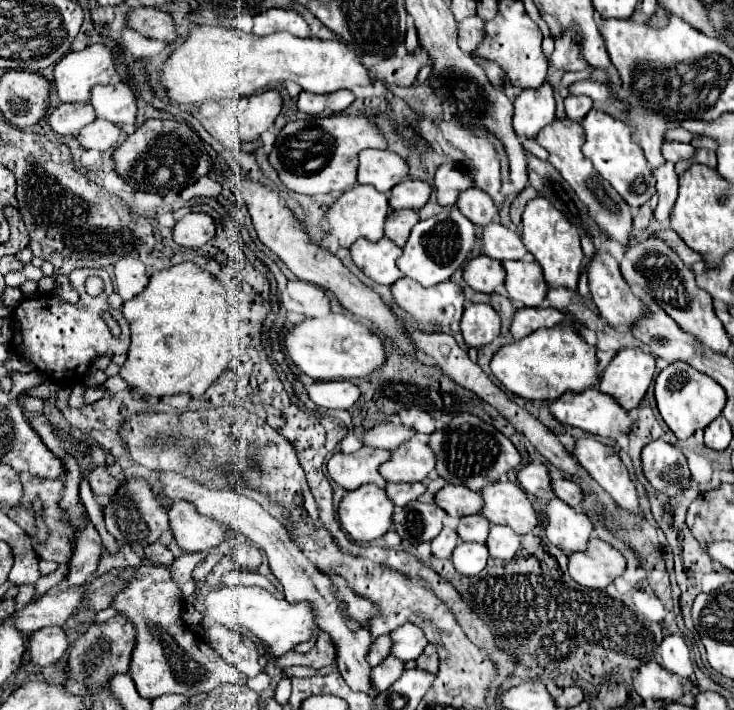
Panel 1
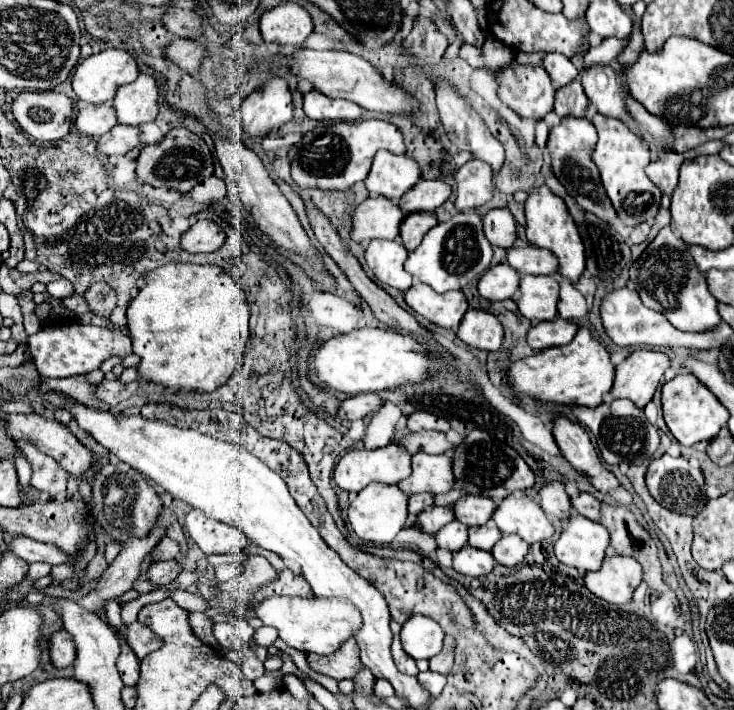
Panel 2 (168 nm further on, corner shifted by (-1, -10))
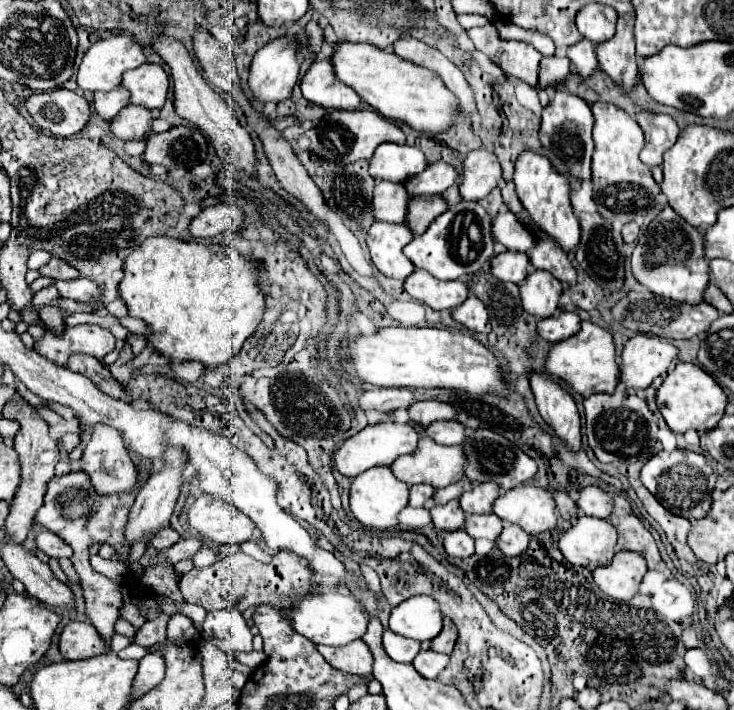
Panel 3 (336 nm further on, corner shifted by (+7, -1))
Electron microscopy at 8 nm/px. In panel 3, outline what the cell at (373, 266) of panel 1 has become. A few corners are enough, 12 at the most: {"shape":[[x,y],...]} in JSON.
{"shape":[[373,222],[367,248],[385,276],[405,280],[413,264],[401,250],[405,224]]}

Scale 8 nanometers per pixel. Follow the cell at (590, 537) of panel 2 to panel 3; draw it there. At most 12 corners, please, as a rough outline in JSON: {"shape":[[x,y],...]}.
{"shape":[[579,516],[557,542],[567,562],[611,562],[617,530]]}

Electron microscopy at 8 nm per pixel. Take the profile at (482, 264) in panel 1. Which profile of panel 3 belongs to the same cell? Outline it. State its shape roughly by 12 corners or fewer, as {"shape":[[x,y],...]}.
{"shape":[[521,252],[491,258],[491,276],[523,282],[529,258]]}

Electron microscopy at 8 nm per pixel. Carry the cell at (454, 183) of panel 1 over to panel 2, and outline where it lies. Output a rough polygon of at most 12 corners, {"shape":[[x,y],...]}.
{"shape":[[473,159],[455,173],[457,209],[493,197],[491,165]]}

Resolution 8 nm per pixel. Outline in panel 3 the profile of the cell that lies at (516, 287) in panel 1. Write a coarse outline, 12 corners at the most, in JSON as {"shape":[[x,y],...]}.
{"shape":[[533,270],[519,286],[523,308],[555,314],[561,282]]}

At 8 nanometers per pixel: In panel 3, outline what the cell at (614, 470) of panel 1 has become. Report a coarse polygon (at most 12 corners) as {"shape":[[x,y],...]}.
{"shape":[[531,374],[537,410],[553,434],[581,450],[581,422],[569,392]]}

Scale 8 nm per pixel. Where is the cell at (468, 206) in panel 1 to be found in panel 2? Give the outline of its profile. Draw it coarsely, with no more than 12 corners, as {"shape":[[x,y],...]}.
{"shape":[[491,209],[483,231],[491,245],[509,249],[517,223],[509,209]]}

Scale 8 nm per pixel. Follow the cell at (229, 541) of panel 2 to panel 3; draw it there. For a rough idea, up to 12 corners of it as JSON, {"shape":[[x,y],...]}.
{"shape":[[207,494],[187,522],[217,546],[243,544],[255,524],[241,510]]}

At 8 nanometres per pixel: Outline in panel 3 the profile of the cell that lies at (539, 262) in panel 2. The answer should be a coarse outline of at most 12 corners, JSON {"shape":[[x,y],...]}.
{"shape":[[553,240],[527,250],[533,268],[547,270],[567,284],[577,274]]}

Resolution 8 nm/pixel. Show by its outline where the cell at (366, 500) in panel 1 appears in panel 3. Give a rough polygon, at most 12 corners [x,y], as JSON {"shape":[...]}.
{"shape":[[385,466],[351,482],[349,510],[361,526],[389,530],[409,486]]}

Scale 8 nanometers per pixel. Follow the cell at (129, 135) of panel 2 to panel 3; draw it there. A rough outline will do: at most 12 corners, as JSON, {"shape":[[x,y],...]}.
{"shape":[[125,106],[111,122],[119,140],[141,140],[151,132],[151,112]]}

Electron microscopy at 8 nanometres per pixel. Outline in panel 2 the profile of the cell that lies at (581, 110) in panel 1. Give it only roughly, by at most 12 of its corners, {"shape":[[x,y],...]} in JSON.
{"shape":[[579,83],[555,91],[555,113],[559,117],[585,117],[589,99]]}

